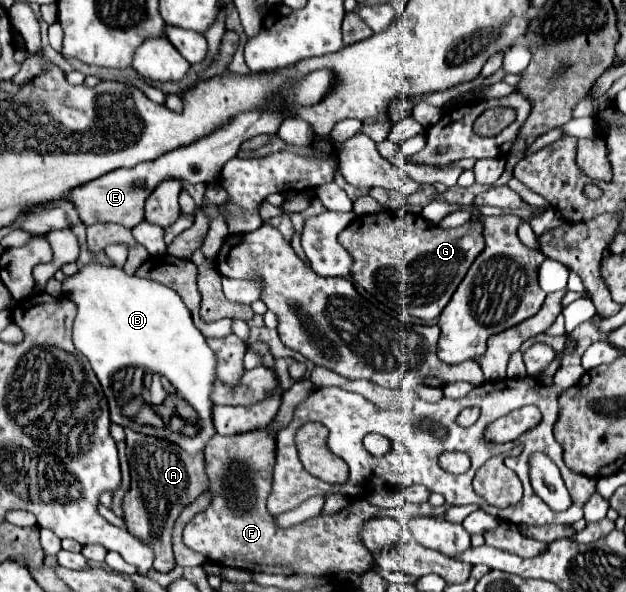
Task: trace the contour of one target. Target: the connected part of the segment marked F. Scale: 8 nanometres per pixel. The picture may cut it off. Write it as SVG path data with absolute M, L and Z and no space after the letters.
M265 426L261 430L253 430L253 432L233 434L233 436L215 434L205 446L205 468L207 468L207 476L209 476L207 492L211 494L211 504L185 526L185 530L183 530L185 546L203 554L207 560L211 560L219 566L239 568L239 570L253 570L253 572L275 570L275 574L285 574L285 576L299 574L299 572L311 572L311 574L359 572L359 574L365 574L373 566L373 556L359 540L361 524L365 524L369 518L385 516L385 514L389 514L391 518L401 518L401 516L409 518L409 516L423 516L423 514L443 516L451 508L451 504L431 506L429 502L425 502L425 504L405 504L399 510L385 512L377 506L371 506L365 498L359 498L335 514L319 514L301 524L281 528L275 524L275 516L265 506L267 498L271 494L273 466L275 466L275 434L271 432L269 426Z

